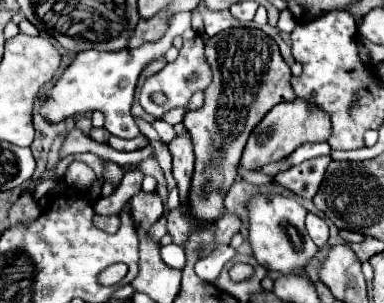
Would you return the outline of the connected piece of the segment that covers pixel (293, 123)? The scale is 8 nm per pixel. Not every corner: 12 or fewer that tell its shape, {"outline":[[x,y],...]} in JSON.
{"outline":[[303,103],[273,107],[245,145],[257,171],[331,135],[327,113]]}

